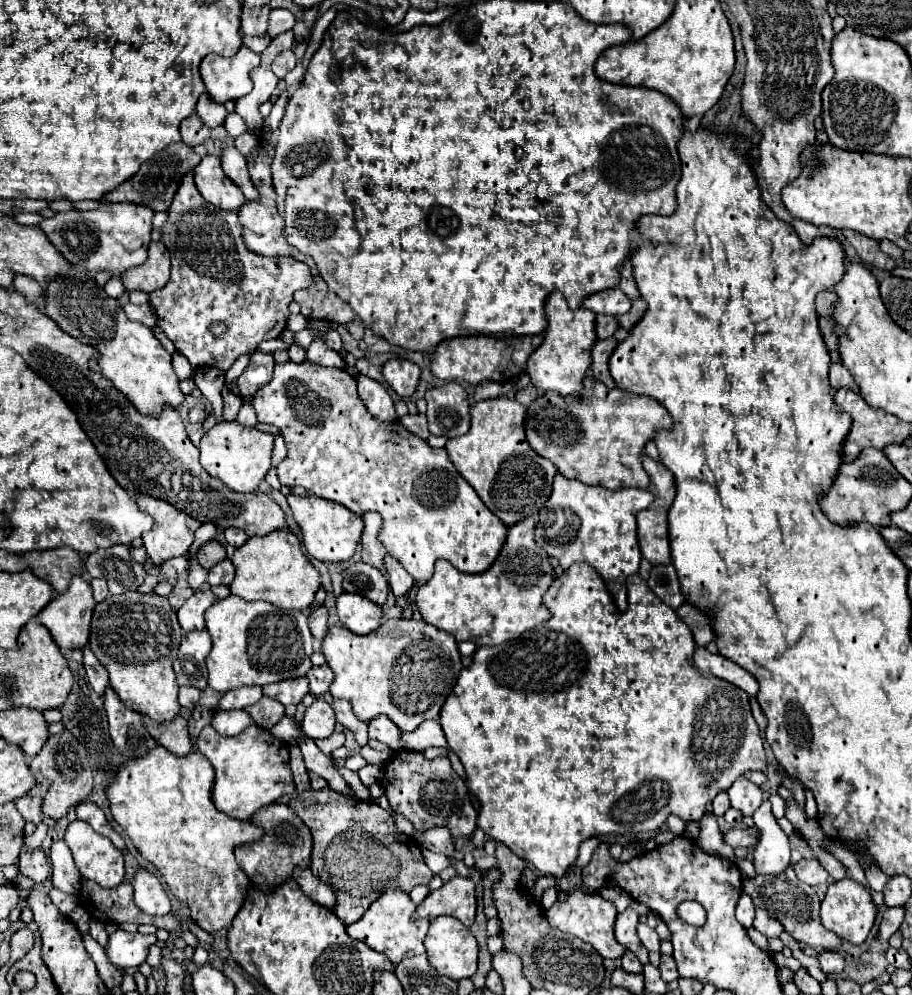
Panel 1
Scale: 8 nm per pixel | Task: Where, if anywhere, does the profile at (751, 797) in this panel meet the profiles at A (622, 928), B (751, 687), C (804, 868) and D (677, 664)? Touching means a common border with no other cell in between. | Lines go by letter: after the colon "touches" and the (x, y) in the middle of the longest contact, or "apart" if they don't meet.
A: apart
B: apart
C: apart
D: touches (734, 781)

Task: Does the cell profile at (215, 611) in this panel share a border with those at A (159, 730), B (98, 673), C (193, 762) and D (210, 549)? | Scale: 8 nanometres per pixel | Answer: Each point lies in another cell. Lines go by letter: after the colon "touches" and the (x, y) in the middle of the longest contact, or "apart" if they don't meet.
A: apart
B: apart
C: apart
D: apart

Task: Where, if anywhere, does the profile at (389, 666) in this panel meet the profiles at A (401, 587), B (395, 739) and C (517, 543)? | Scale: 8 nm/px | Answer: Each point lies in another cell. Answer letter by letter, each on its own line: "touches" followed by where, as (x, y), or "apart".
A: apart
B: touches (390, 719)
C: touches (441, 629)

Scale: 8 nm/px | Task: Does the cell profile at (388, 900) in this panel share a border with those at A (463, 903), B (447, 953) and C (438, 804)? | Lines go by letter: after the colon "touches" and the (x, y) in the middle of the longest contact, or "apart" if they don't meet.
A: touches (417, 917)
B: touches (425, 935)
C: apart

